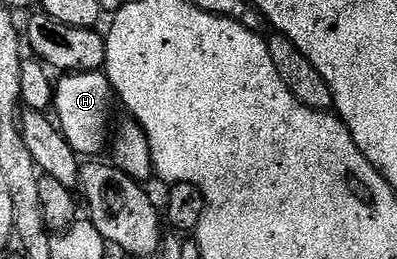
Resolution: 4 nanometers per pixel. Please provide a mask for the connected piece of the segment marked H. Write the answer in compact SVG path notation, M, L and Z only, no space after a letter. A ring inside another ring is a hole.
M105 71L72 72L61 77L58 89L54 92L54 112L64 138L72 146L72 150L82 158L94 158L102 147L108 144L110 124L110 100L112 89L110 79ZM106 127L107 132L106 132ZM106 144L106 145L105 145Z

